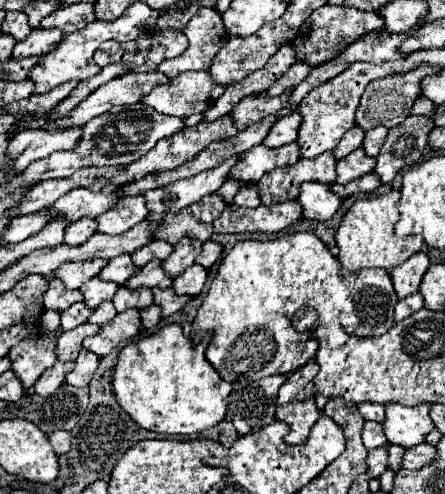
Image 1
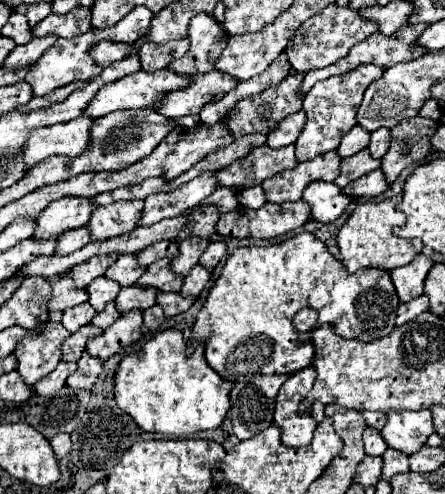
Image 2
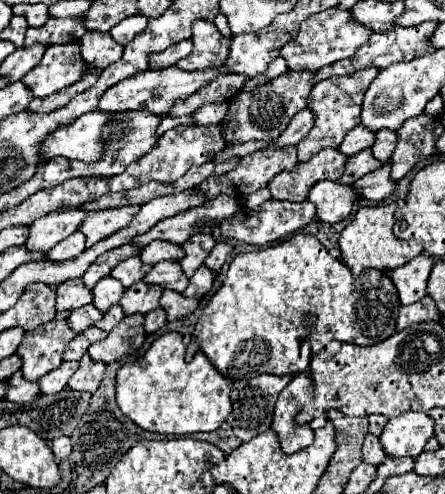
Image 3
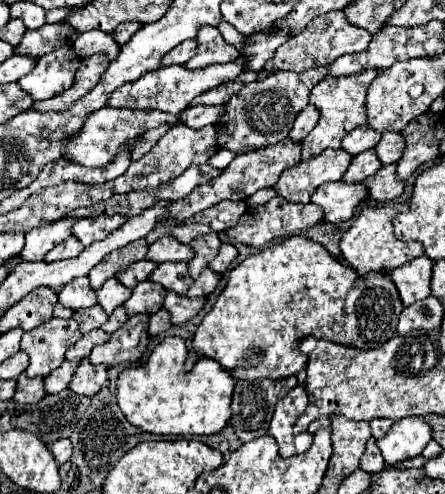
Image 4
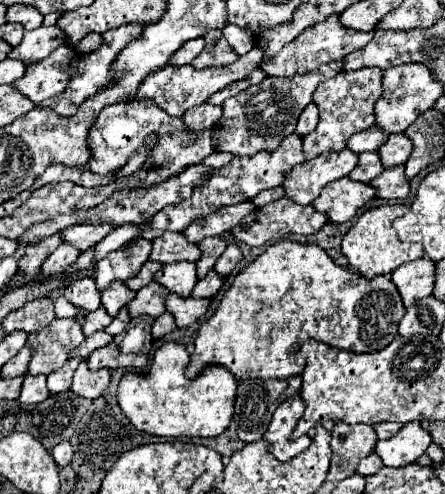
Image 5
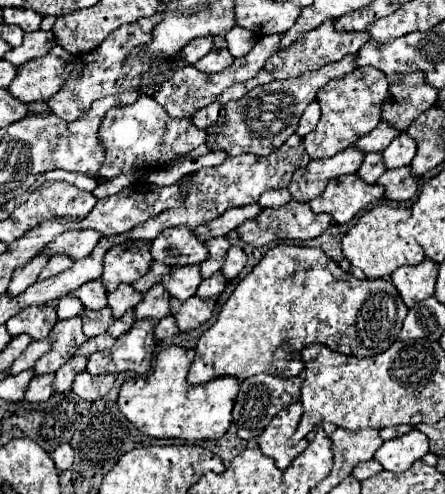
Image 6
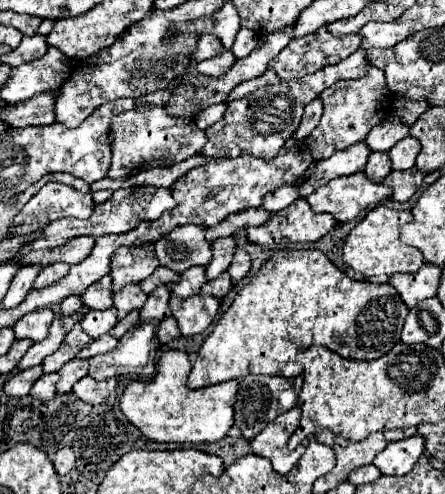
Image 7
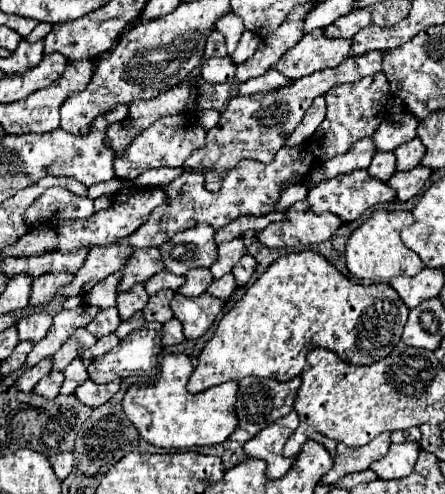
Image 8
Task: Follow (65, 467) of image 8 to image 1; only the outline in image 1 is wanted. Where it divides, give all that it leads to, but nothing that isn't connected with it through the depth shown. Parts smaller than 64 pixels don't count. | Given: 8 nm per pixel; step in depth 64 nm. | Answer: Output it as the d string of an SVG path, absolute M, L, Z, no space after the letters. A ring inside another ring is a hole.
M56 430L52 436L50 436L50 444L54 448L56 454L64 454L70 450L70 434L64 432L64 430Z

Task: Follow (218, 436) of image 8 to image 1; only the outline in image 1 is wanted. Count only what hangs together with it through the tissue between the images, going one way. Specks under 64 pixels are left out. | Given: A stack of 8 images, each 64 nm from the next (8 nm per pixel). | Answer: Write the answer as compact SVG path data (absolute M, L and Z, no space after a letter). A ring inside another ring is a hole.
M168 324L160 328L156 334L140 338L138 342L132 342L120 350L112 380L114 396L122 406L122 410L126 410L138 426L160 434L186 436L208 430L226 416L228 394L232 390L232 384L222 380L206 360L206 348L210 344L210 336L212 334L206 334L200 340L200 344L194 344L188 336L184 336L180 324Z

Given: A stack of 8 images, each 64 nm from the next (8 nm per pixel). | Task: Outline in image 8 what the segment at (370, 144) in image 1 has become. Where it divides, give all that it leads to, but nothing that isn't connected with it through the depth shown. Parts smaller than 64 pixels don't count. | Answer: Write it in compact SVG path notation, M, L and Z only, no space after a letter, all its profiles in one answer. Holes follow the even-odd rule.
M412 138L412 140L404 142L404 144L400 144L400 148L394 150L396 168L398 170L412 170L414 166L420 164L424 152L426 152L426 148L420 142L420 138Z

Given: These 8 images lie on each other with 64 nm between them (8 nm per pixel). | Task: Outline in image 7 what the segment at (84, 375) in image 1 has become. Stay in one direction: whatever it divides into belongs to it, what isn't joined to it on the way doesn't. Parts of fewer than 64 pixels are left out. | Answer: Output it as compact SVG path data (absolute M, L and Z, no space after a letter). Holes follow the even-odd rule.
M84 376L84 378L80 378L80 380L74 384L74 394L76 394L80 400L84 400L84 402L96 406L96 404L102 404L114 388L116 388L116 378L108 378L108 380L96 382L94 378Z

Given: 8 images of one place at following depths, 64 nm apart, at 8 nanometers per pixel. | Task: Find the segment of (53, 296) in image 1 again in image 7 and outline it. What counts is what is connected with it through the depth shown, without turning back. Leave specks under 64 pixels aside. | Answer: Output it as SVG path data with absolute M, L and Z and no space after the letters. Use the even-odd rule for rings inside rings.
M104 276L96 284L92 284L92 288L86 288L86 292L80 298L88 308L106 310L106 308L112 306L112 290L110 290L110 286L112 286L112 278Z

